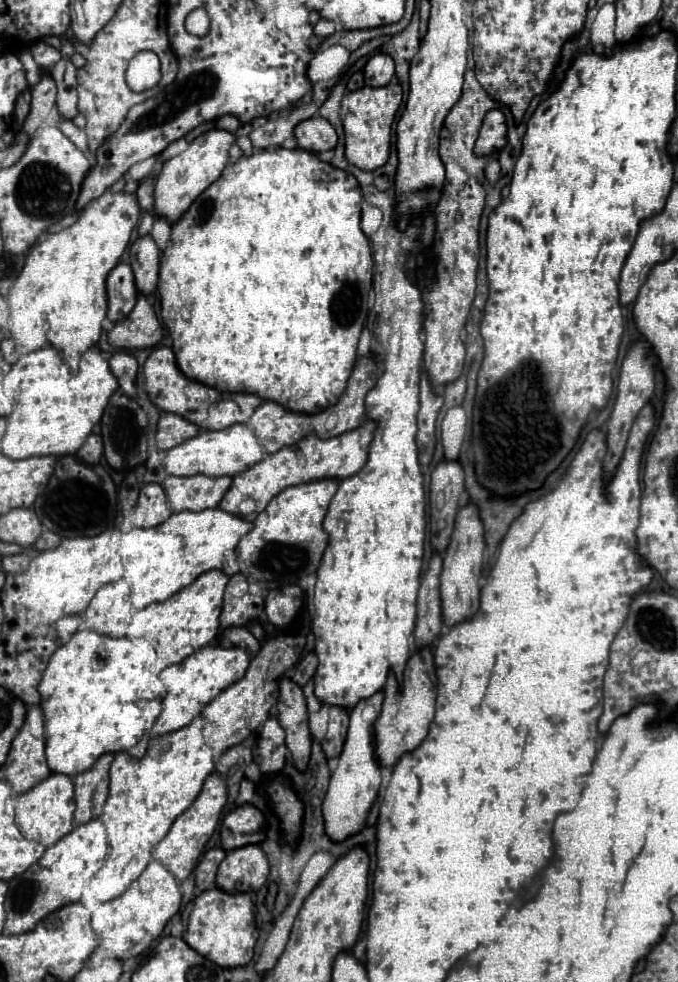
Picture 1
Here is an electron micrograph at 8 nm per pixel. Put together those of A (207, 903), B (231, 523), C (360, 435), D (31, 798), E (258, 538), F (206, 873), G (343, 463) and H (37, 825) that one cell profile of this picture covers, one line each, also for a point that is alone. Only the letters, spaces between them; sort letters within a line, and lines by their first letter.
A
B
C G
D H
E
F

